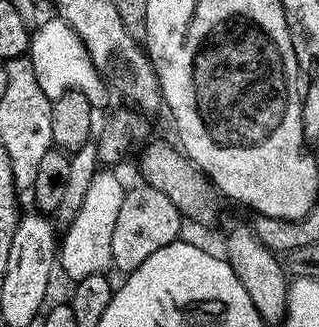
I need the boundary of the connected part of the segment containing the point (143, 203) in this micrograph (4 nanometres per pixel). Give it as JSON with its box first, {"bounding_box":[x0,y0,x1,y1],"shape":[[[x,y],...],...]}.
{"bounding_box":[110,184,182,276],"shape":[[[139,184],[140,186],[136,186],[127,191],[124,195],[124,199],[122,200],[122,209],[118,211],[118,221],[114,224],[114,237],[110,240],[110,252],[112,253],[112,264],[113,267],[118,271],[121,270],[121,275],[127,276],[134,272],[134,268],[139,268],[141,264],[153,253],[158,252],[158,248],[166,248],[166,244],[170,244],[171,242],[177,241],[181,237],[180,234],[180,225],[182,225],[182,219],[180,217],[180,213],[178,212],[178,208],[174,208],[174,204],[170,204],[170,199],[166,197],[163,192],[158,192],[158,188],[154,188],[153,186],[147,184]]]}

